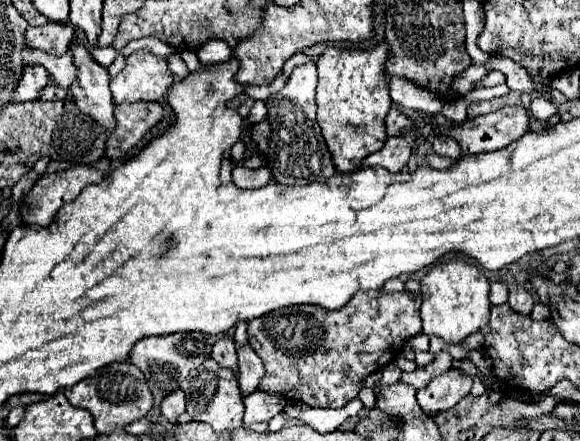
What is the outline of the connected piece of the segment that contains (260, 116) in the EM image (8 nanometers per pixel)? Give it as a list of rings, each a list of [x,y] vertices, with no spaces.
[[[255,101],[255,105],[253,105],[251,111],[249,111],[247,121],[249,121],[251,125],[255,125],[255,123],[263,121],[265,117],[267,117],[267,107],[265,107],[265,103],[263,103],[263,101]]]

